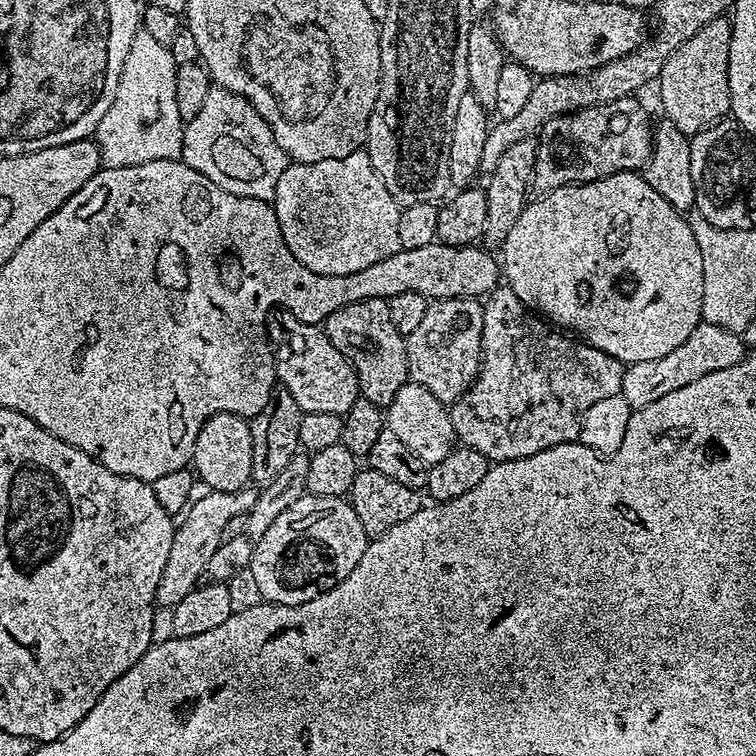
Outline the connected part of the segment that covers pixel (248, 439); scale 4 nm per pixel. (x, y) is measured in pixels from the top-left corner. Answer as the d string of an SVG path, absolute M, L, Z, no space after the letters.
M214 414L198 430L190 457L191 467L209 490L214 492L236 492L249 487L252 480L254 446L252 445L252 425L238 414Z

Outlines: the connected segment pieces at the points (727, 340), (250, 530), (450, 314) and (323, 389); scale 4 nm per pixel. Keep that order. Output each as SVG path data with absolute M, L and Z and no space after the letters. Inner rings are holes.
M701 323L678 346L670 350L662 358L650 359L649 361L636 362L625 367L620 393L633 408L633 410L648 406L657 398L678 390L696 379L702 378L702 374L714 374L714 370L726 370L726 366L734 366L746 355L746 345L737 333L726 330L722 326Z
M297 454L286 466L286 470L282 470L282 474L278 474L269 484L263 485L256 492L254 506L246 513L247 534L227 537L220 543L218 550L214 550L214 554L210 554L210 562L206 562L205 568L209 581L227 582L231 576L245 571L251 565L252 549L254 547L253 538L266 534L266 530L270 530L270 522L274 522L274 518L278 518L278 514L282 514L282 510L286 510L286 506L294 506L294 502L298 502L298 498L305 495L307 469L308 456ZM249 534L252 535L251 538L248 537Z
M455 296L449 300L432 300L422 323L404 342L409 381L426 386L434 398L451 406L480 373L483 317L484 306L479 299Z
M277 306L268 313L266 331L272 350L272 360L276 363L276 378L279 387L290 390L294 402L298 402L298 406L304 413L317 412L318 414L343 416L350 410L350 406L354 406L356 400L361 399L359 376L352 369L352 363L338 350L338 346L334 346L334 342L330 342L323 327L317 326L315 323L302 322L288 309Z

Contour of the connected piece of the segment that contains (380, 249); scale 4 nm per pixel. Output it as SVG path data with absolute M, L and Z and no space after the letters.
M367 151L351 152L342 158L326 158L309 164L289 163L282 178L278 178L276 193L270 203L276 211L282 238L294 258L319 276L358 274L358 270L366 270L366 266L374 266L374 262L382 262L382 258L390 258L390 254L401 249L398 242L401 205L396 203L390 190L386 190Z

